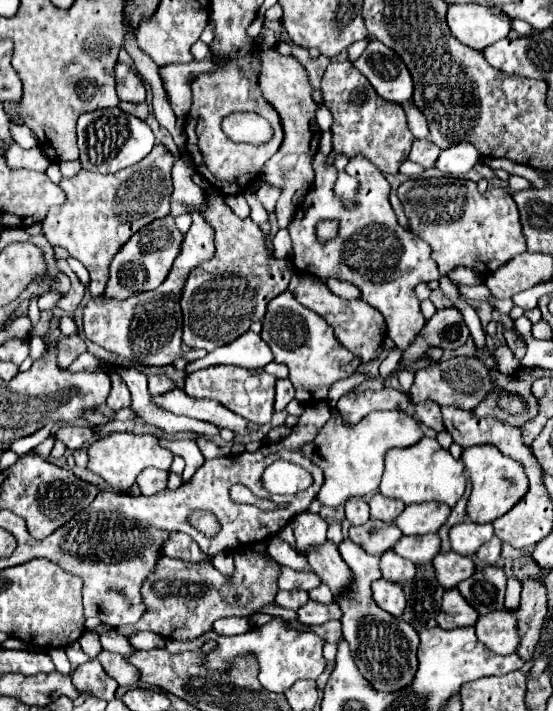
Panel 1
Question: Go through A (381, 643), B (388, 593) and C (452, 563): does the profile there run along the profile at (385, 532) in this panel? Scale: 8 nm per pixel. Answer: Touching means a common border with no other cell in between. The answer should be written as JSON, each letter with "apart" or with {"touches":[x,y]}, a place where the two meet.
{"A":{"touches":[363,547]},"B":"apart","C":"apart"}

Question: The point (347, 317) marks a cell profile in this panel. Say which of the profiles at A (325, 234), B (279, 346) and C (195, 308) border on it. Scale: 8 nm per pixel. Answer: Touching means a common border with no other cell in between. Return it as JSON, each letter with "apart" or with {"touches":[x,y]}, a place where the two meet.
{"A":"apart","B":{"touches":[327,323]},"C":{"touches":[290,280]}}

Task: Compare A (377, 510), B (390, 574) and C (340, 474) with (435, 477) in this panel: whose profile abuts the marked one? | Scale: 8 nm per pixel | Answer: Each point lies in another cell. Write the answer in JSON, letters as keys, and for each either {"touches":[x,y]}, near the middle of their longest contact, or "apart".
{"A":{"touches":[391,497]},"B":"apart","C":{"touches":[391,450]}}

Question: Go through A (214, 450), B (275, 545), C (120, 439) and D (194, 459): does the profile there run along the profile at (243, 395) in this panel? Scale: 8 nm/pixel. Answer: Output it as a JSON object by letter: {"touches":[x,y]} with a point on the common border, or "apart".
{"A":"apart","B":"apart","C":"apart","D":"apart"}

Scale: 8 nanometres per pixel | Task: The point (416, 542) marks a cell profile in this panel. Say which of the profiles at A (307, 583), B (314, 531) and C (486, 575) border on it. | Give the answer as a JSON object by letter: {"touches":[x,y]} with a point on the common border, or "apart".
{"A":"apart","B":"apart","C":"apart"}

